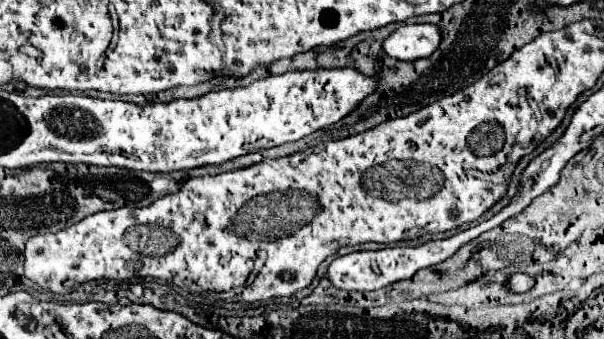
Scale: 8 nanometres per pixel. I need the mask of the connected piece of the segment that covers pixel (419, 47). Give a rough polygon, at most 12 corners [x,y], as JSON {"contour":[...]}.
{"contour":[[401,24],[383,42],[391,58],[413,62],[441,44],[437,24]]}

